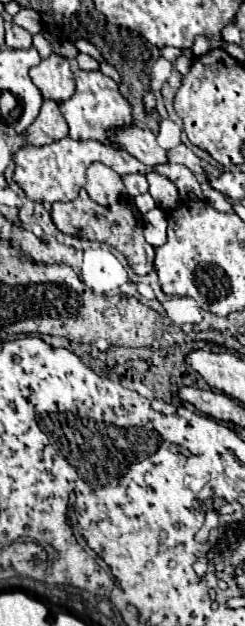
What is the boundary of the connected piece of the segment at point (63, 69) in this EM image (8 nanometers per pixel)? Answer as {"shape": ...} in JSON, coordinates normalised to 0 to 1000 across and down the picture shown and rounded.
{"shape":[[[204,86],[122,112],[122,125],[180,160],[220,160],[245,166],[302,150],[302,121],[261,89]]]}

